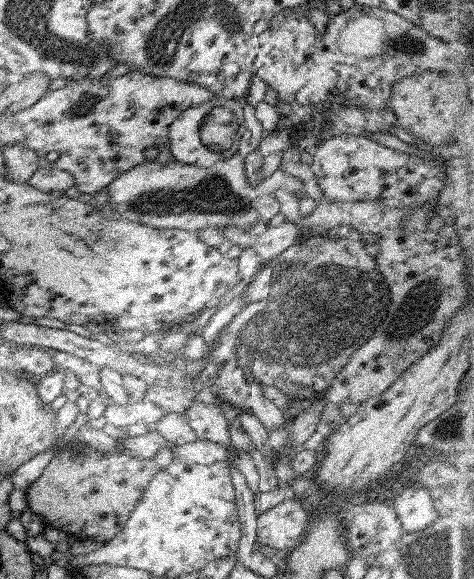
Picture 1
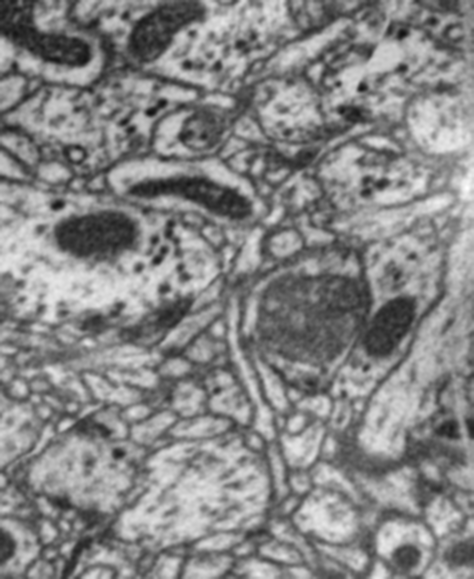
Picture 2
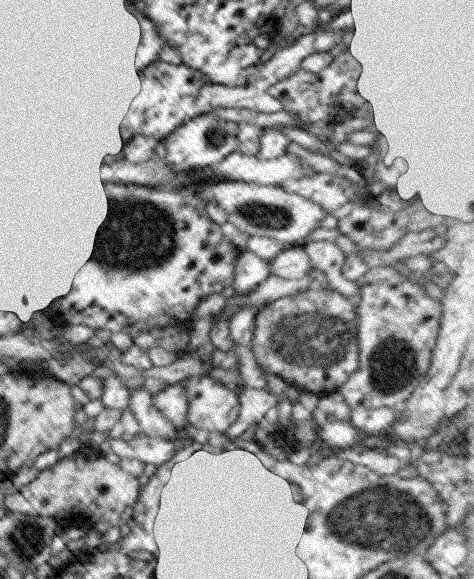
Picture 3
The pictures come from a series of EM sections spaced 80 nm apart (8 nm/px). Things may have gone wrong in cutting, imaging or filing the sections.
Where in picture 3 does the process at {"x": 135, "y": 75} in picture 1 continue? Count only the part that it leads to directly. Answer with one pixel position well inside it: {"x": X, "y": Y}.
{"x": 152, "y": 104}

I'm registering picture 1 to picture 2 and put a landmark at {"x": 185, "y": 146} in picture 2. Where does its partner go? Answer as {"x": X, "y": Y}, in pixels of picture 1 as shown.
{"x": 204, "y": 152}

